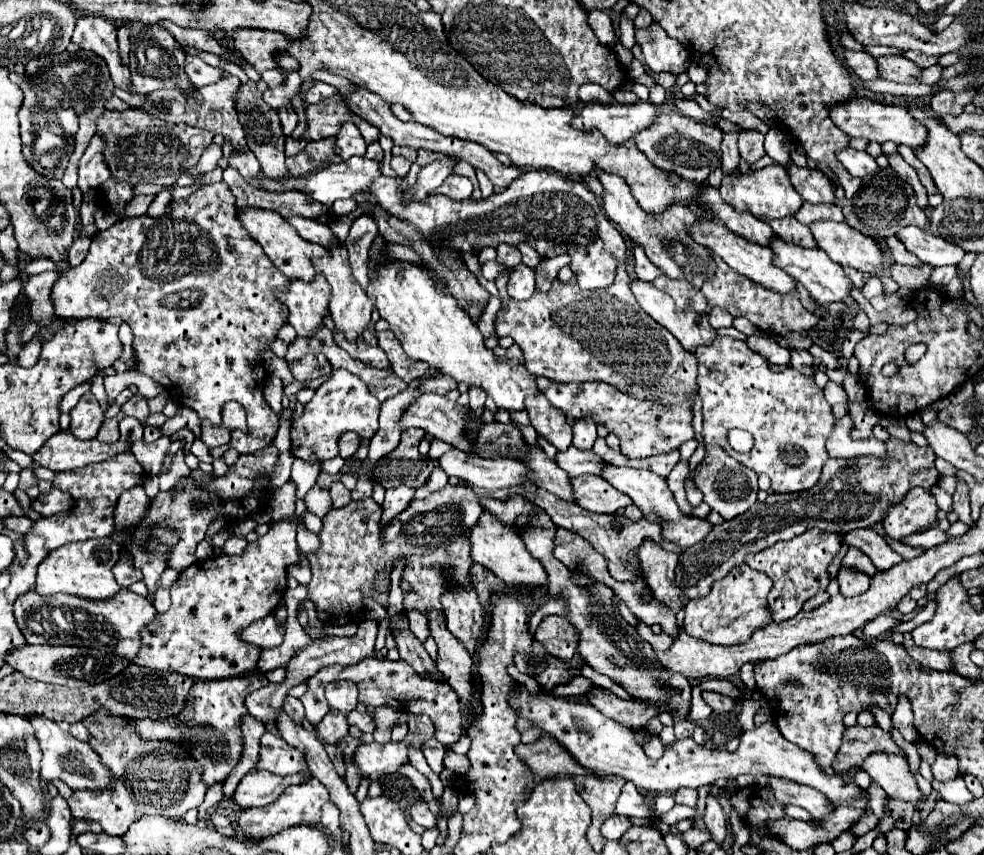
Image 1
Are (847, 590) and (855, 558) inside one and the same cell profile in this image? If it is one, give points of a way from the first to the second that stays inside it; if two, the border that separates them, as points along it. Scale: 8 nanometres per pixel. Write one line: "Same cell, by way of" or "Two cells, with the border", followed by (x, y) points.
Two cells, with the border (842, 565), (851, 566), (856, 570), (865, 572), (865, 575), (871, 577)

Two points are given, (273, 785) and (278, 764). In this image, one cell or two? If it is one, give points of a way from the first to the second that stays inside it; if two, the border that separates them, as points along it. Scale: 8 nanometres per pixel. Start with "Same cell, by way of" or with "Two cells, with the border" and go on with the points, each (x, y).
Two cells, with the border (254, 769), (256, 769), (257, 771), (268, 771), (271, 772), (273, 775), (283, 777), (291, 776), (292, 774), (297, 773), (309, 773)

